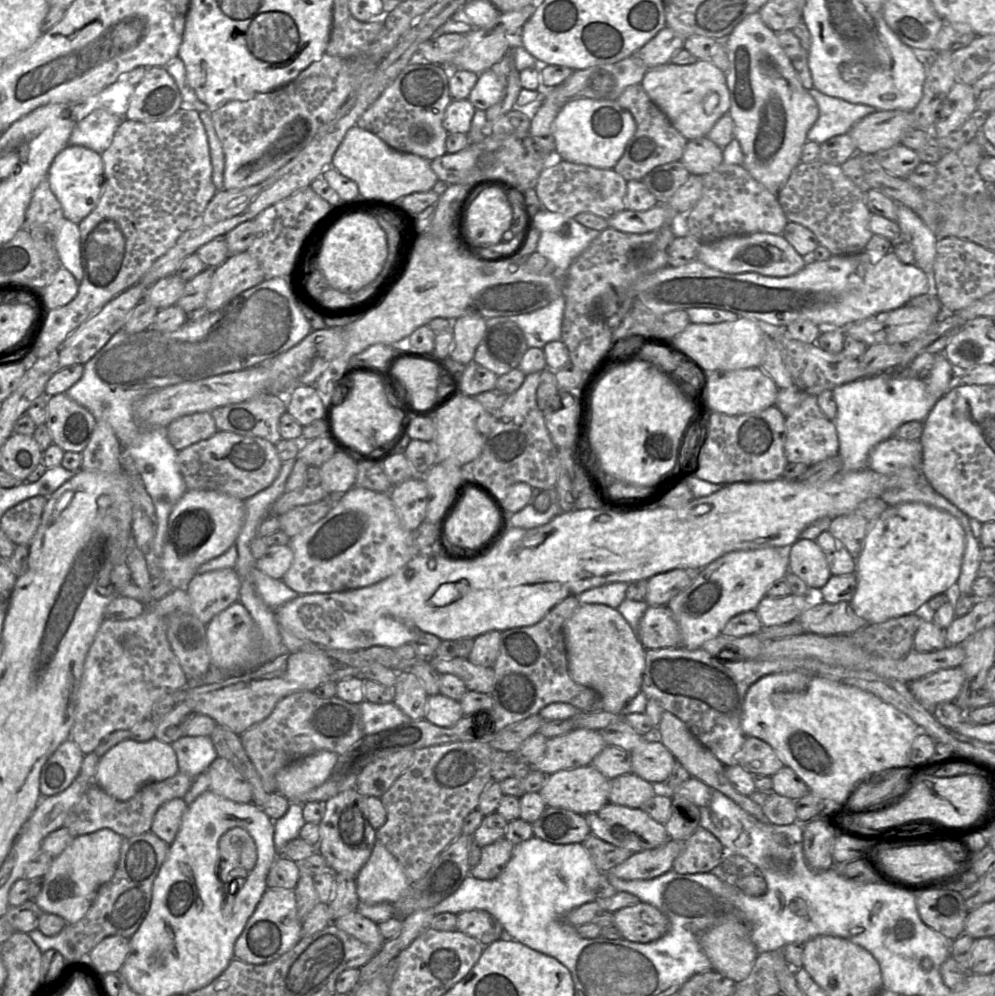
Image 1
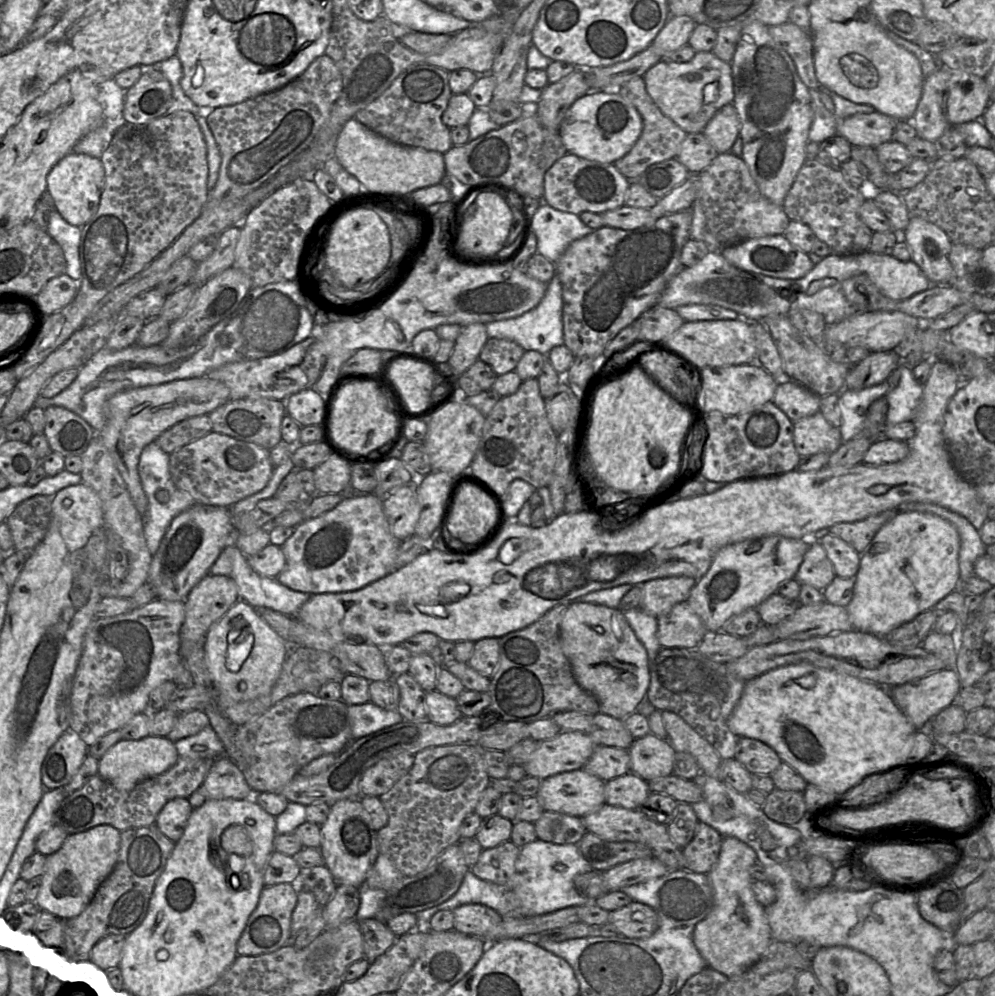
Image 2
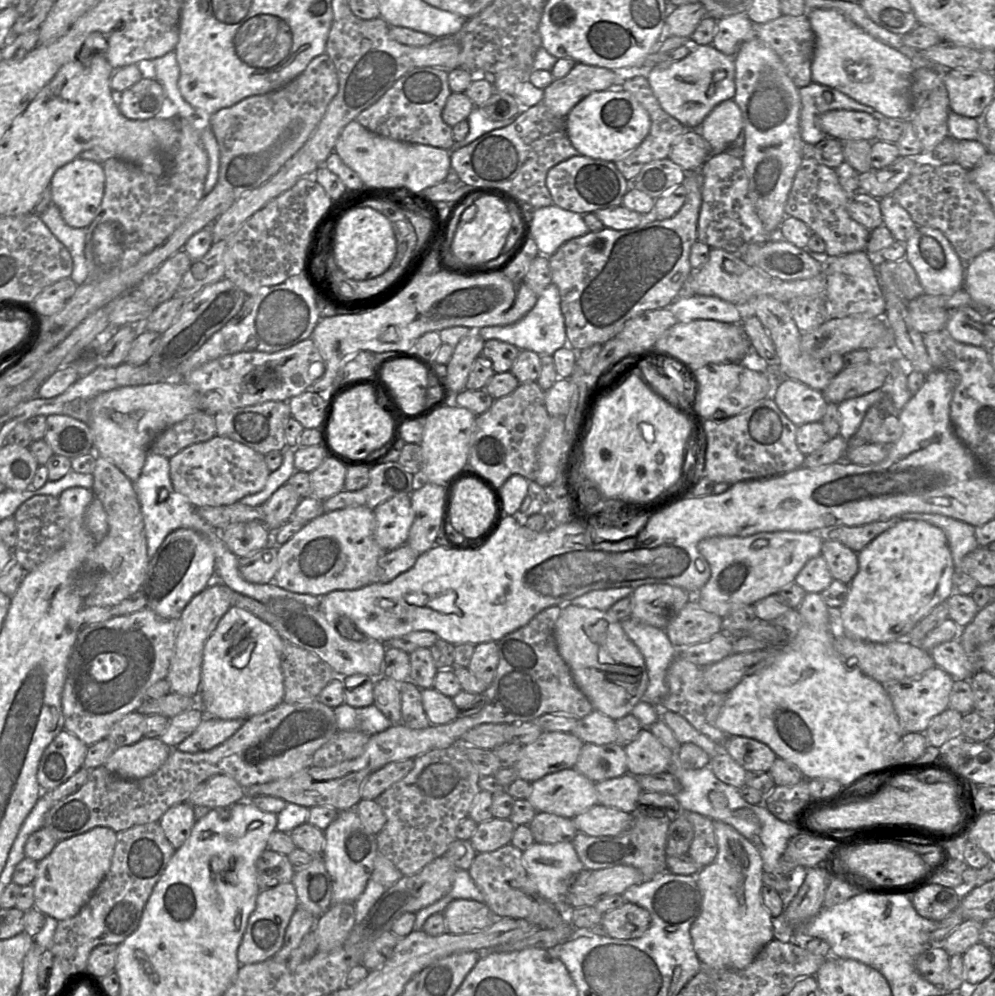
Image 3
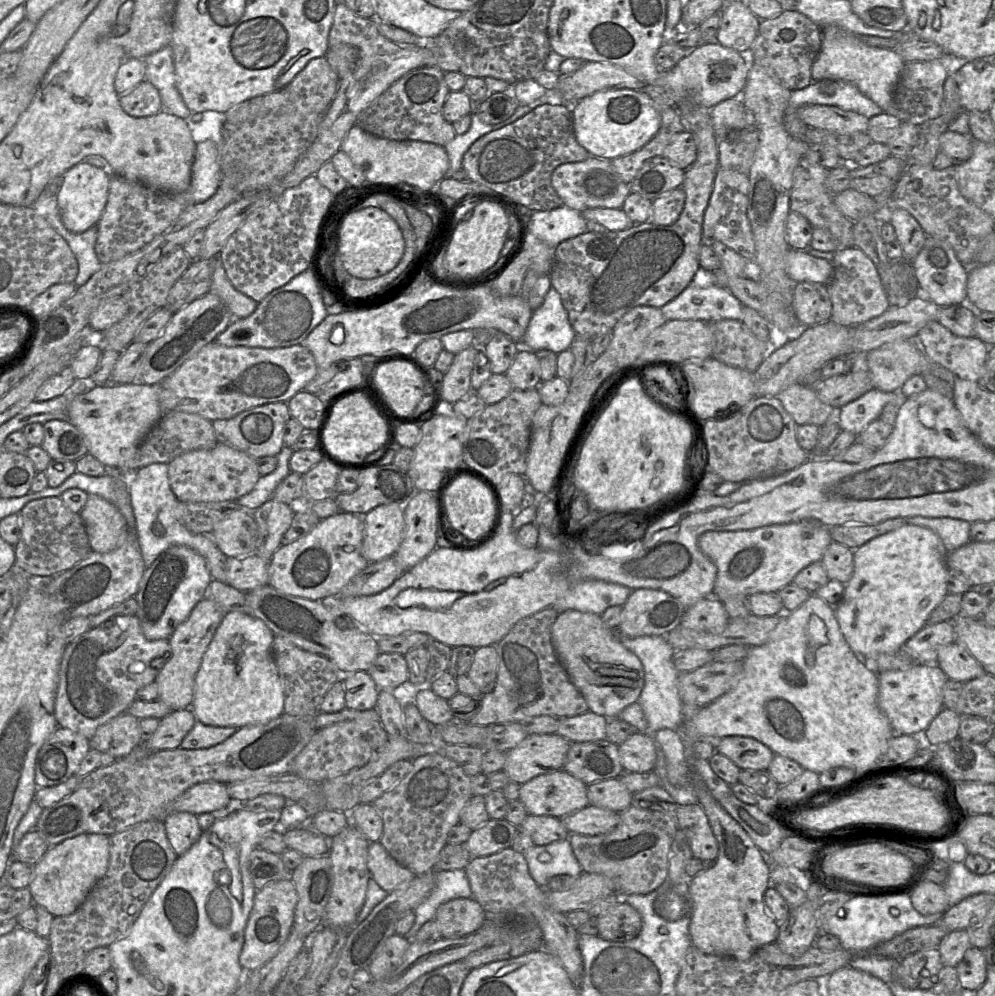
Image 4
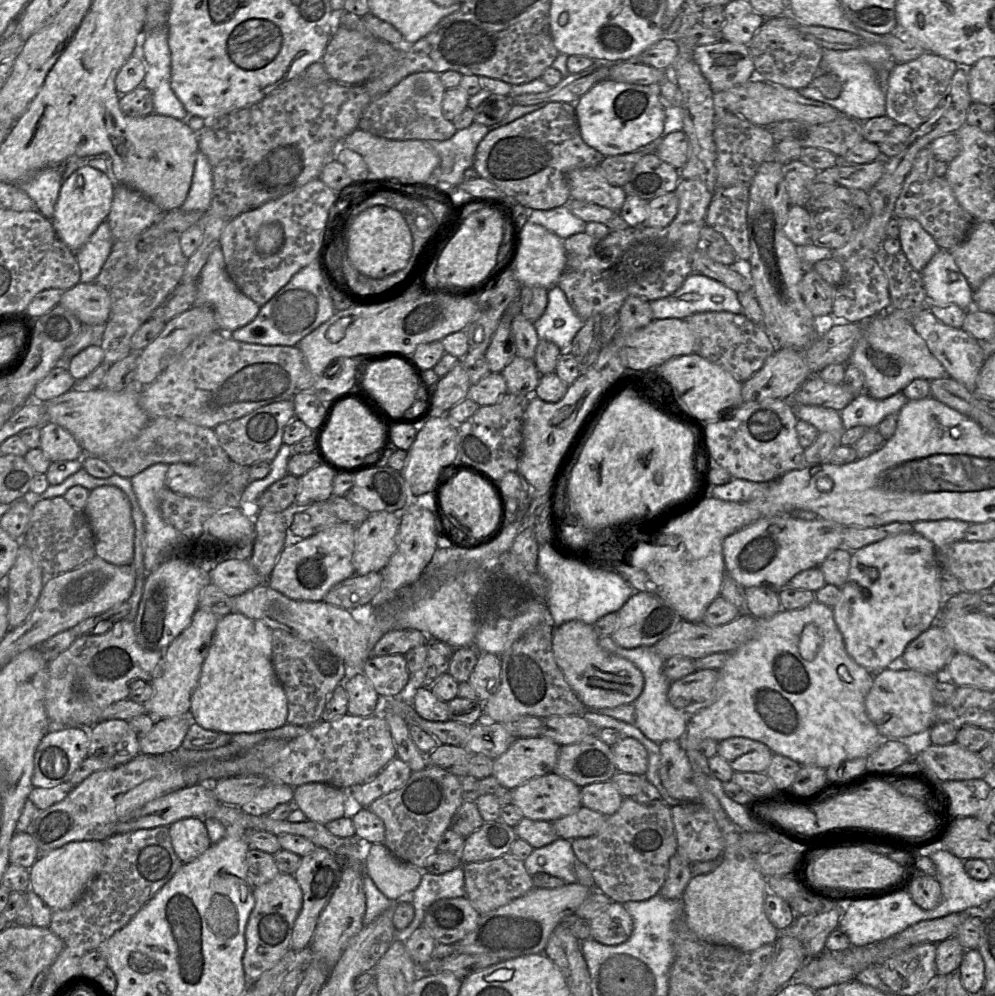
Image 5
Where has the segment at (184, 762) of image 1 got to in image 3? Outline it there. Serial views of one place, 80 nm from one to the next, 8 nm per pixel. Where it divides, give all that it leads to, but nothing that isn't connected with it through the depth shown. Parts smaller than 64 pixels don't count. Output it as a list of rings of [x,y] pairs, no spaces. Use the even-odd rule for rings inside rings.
[[[205,716],[194,733],[172,749],[185,753],[211,750],[228,740],[243,723],[241,719],[223,720]]]

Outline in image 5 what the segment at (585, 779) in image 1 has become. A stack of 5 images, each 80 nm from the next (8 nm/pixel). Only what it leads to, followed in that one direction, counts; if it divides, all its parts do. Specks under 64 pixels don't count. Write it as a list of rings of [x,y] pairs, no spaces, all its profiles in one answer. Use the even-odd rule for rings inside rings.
[[[555,772],[535,777],[512,790],[512,804],[532,820],[553,822],[581,806],[580,788]]]

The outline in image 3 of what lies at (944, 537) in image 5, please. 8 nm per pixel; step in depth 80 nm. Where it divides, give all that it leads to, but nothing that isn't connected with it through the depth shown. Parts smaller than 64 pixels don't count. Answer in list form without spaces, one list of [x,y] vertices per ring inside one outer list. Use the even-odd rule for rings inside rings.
[[[904,513],[896,515],[901,520],[922,520],[943,530],[948,540],[953,563],[961,569],[965,555],[979,547],[975,537],[975,527],[963,521],[940,514]]]

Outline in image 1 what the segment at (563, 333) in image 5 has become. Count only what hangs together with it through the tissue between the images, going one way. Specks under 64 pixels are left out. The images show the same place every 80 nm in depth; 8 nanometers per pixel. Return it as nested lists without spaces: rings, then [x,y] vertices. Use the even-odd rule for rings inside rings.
[[[560,295],[549,305],[530,313],[486,318],[486,326],[492,327],[513,322],[523,332],[529,348],[541,348],[552,341],[561,340],[565,298]]]

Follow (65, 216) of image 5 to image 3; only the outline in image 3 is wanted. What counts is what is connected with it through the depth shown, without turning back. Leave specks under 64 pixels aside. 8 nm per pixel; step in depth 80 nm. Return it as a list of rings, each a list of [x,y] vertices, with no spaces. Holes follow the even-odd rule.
[[[77,157],[55,171],[49,188],[52,204],[59,209],[65,223],[74,228],[87,228],[99,213],[104,186],[105,174],[102,165]]]

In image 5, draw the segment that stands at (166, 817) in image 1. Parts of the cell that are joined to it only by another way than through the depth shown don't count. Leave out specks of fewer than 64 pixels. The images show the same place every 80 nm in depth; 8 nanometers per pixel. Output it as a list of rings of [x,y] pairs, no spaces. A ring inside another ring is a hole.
[[[183,818],[168,828],[173,849],[183,864],[196,860],[212,844],[202,819]]]

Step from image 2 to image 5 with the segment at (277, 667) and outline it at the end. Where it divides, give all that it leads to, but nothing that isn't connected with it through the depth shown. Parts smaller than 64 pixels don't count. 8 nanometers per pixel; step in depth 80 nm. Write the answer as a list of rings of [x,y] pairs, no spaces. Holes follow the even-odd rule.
[[[229,613],[219,618],[191,696],[189,717],[192,722],[207,730],[233,735],[280,728],[287,723],[287,714],[286,694],[272,665],[271,629],[264,622],[240,613]]]

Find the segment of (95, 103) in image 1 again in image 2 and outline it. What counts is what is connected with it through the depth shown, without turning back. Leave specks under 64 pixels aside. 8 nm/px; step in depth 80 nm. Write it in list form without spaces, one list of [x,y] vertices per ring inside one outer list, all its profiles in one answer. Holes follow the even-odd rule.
[[[114,79],[104,81],[98,86],[97,101],[103,109],[104,126],[107,127],[110,142],[114,132],[126,124],[123,118],[123,107],[127,90],[118,86]]]

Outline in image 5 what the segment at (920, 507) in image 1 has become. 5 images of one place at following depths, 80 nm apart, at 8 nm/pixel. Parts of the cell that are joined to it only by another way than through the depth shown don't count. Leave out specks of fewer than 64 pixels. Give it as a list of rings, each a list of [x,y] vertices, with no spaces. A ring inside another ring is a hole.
[[[915,533],[888,537],[852,552],[848,580],[833,606],[847,653],[872,673],[900,663],[907,645],[937,623],[945,596],[934,544]]]

